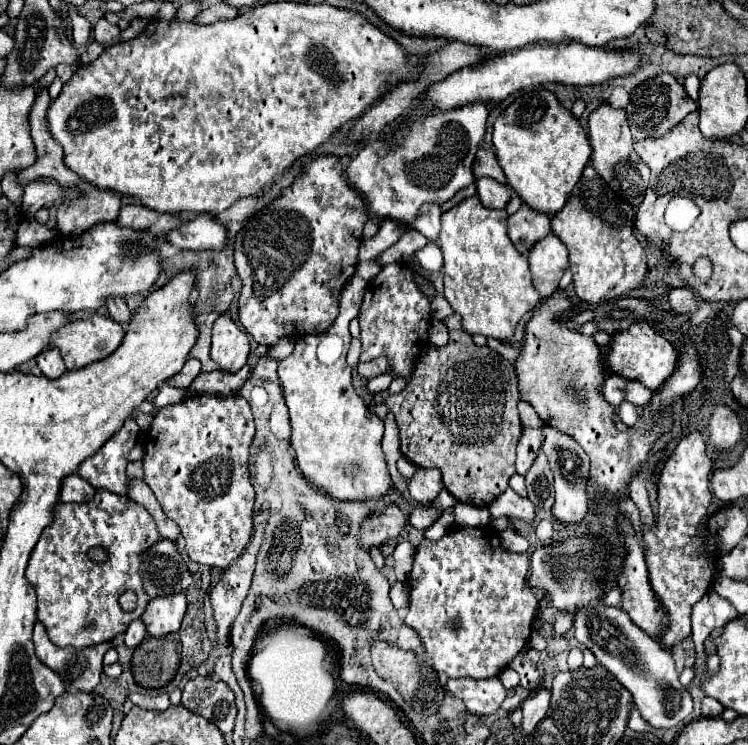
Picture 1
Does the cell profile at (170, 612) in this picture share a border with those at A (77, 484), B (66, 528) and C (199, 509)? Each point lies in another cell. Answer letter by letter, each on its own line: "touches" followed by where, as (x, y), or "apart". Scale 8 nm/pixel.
A: apart
B: touches (144, 608)
C: apart

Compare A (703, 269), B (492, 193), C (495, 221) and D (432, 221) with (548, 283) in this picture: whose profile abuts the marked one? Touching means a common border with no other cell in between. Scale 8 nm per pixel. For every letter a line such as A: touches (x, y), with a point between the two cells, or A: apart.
A: apart
B: apart
C: touches (531, 279)
D: apart

